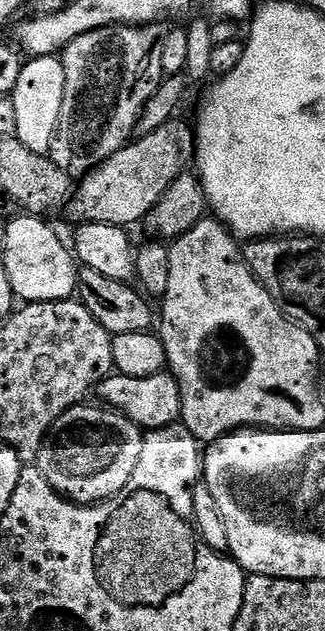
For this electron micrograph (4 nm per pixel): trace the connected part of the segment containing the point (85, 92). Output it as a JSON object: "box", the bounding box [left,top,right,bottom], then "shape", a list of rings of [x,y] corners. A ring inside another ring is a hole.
{"box":[49,25,165,179],"shape":[[[110,25],[73,39],[63,50],[65,99],[61,99],[61,115],[49,154],[61,171],[82,179],[129,144],[143,108],[165,80],[156,51],[160,40],[159,25]]]}

